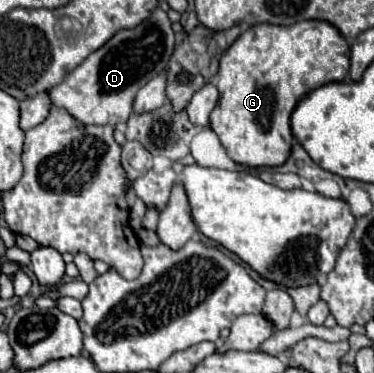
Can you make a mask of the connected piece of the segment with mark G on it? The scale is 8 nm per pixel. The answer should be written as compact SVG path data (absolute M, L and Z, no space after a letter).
M306 19L292 25L270 25L260 23L246 29L222 55L218 69L218 91L220 101L210 113L210 125L220 137L228 157L236 163L250 167L274 167L282 165L292 147L292 131L290 131L290 113L296 103L308 91L322 87L330 81L344 81L350 69L350 45L342 37L342 33L328 21Z

